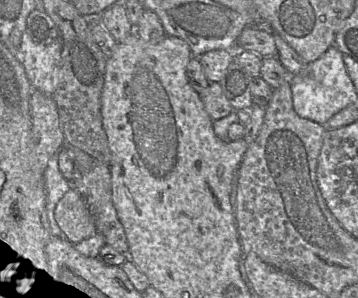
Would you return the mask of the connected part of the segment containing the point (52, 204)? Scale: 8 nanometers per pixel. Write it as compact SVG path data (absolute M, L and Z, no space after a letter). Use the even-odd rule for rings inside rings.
M57 156L49 161L44 172L44 187L46 191L46 212L51 234L54 239L64 239L55 220L55 208L63 196L71 189L71 183L62 176Z

